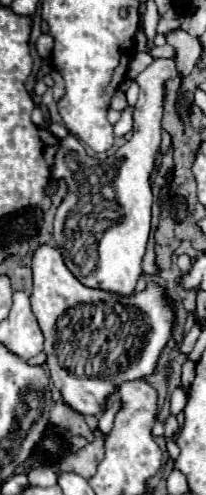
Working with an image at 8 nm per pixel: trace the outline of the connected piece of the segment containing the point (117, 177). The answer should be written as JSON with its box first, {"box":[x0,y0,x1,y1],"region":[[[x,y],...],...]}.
{"box":[52,57,178,297],"region":[[[176,57],[170,59],[154,59],[154,63],[138,75],[140,97],[134,111],[134,129],[132,137],[104,161],[92,159],[86,155],[82,143],[74,143],[72,135],[60,141],[60,147],[54,155],[52,163],[52,177],[64,177],[68,183],[68,195],[56,211],[54,219],[54,237],[56,245],[64,257],[66,267],[72,275],[86,287],[102,289],[110,293],[118,293],[128,297],[134,293],[136,281],[142,275],[142,257],[146,251],[146,241],[150,235],[150,207],[152,207],[152,191],[150,191],[150,173],[154,169],[154,155],[160,147],[162,135],[162,111],[164,111],[164,97],[166,97],[166,81],[178,75],[176,71]]]}

